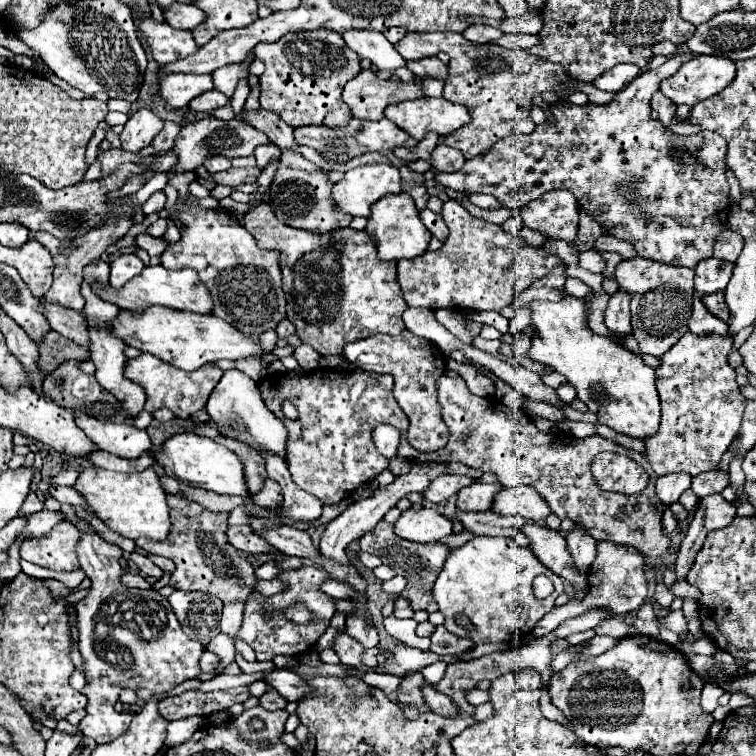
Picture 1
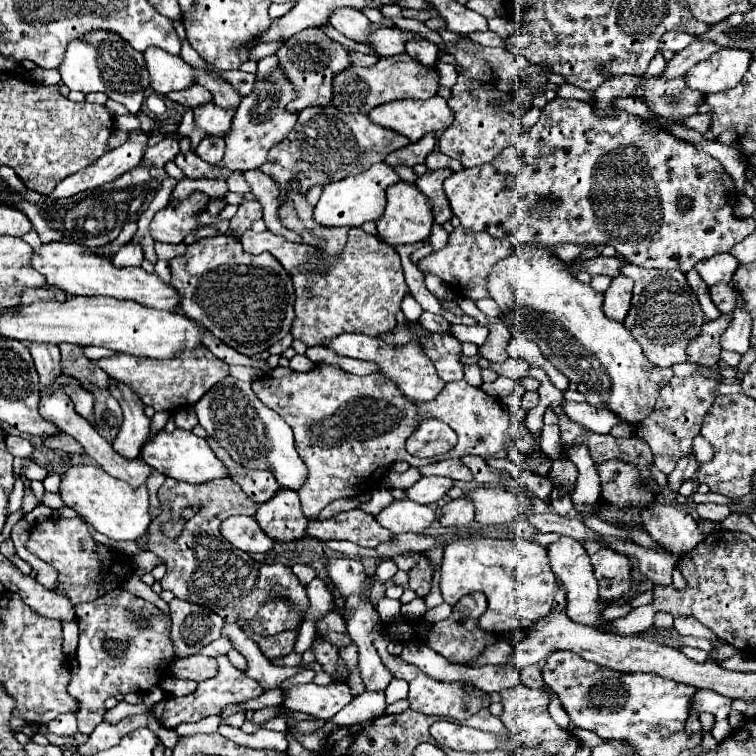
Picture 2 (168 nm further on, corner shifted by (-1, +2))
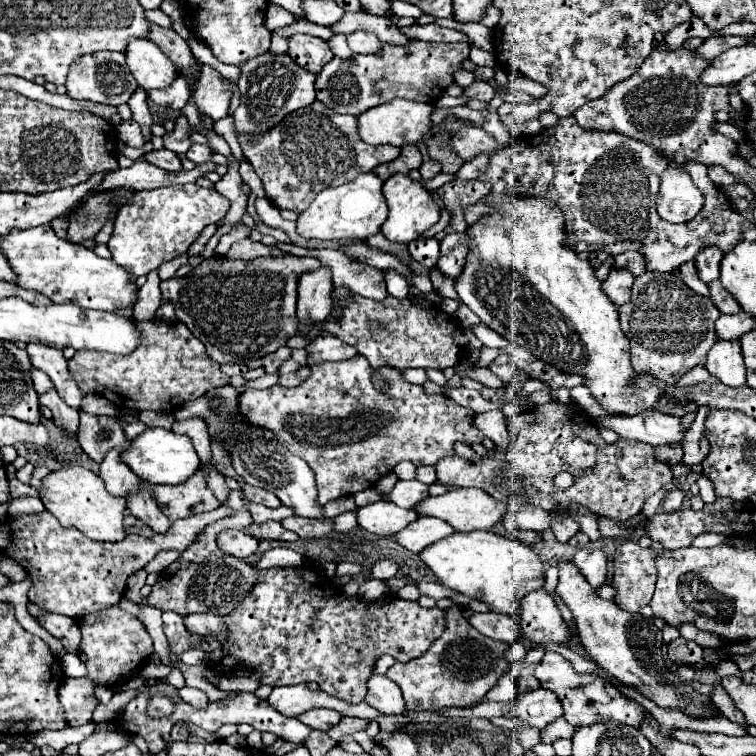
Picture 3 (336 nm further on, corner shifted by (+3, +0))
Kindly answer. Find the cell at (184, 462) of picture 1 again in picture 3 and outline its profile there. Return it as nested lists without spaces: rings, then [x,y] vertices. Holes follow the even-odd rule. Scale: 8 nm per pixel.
[[[148,428],[134,438],[132,446],[126,450],[124,462],[128,462],[140,478],[154,480],[154,484],[184,484],[200,468],[200,458],[192,446],[192,440],[164,428]]]

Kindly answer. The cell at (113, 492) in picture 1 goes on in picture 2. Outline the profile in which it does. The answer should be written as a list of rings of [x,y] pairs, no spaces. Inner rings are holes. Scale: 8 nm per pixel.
[[[78,464],[68,468],[62,474],[60,498],[68,508],[76,510],[86,524],[94,526],[96,532],[106,534],[112,540],[138,540],[144,536],[150,524],[146,486],[134,490],[124,480],[106,474],[100,466]]]

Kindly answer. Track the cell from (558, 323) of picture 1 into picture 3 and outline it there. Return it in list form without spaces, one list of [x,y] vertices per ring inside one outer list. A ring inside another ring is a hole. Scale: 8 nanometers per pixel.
[[[498,196],[490,198],[498,208],[490,216],[484,216],[474,228],[468,228],[470,236],[470,260],[466,272],[456,280],[456,292],[460,300],[478,318],[508,338],[510,344],[530,350],[538,360],[556,366],[560,372],[578,374],[584,378],[584,386],[592,398],[610,414],[634,416],[654,406],[662,394],[662,386],[640,388],[634,384],[638,372],[630,364],[630,344],[618,322],[618,308],[600,290],[600,280],[594,276],[594,268],[588,260],[580,260],[574,250],[562,246],[564,224],[558,208],[542,198],[518,198]]]

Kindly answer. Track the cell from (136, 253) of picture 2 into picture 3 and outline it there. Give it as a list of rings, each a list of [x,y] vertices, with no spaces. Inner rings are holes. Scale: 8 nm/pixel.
[[[198,184],[136,192],[134,200],[130,200],[130,204],[118,212],[118,220],[110,238],[112,260],[134,276],[148,274],[150,270],[158,268],[162,260],[172,260],[174,256],[184,254],[200,236],[204,226],[224,218],[228,208],[230,202],[222,194]]]

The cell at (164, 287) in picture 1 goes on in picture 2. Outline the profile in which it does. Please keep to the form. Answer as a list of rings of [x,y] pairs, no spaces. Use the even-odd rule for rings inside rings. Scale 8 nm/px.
[[[42,244],[34,250],[30,266],[34,266],[34,270],[38,270],[46,278],[48,286],[56,286],[72,296],[112,296],[118,300],[134,300],[142,306],[154,306],[158,310],[176,308],[180,304],[180,294],[172,286],[164,284],[156,274],[148,274],[142,268],[116,268],[110,258],[100,256],[80,244]]]

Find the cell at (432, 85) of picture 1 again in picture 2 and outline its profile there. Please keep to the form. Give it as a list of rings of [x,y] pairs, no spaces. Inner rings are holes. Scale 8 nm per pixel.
[[[438,64],[438,72],[440,72],[440,84],[444,86],[444,88],[452,88],[454,86],[454,82],[456,82],[456,70],[454,70],[454,66],[450,66],[450,64]]]

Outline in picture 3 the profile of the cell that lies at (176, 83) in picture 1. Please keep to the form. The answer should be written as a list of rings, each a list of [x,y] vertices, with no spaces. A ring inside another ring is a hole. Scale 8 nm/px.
[[[130,40],[126,48],[126,62],[144,90],[168,88],[178,76],[174,64],[150,40]]]

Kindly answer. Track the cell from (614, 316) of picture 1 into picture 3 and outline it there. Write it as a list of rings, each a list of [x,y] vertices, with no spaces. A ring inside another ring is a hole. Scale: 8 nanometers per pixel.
[[[612,270],[610,276],[602,282],[602,292],[612,300],[616,306],[624,306],[630,302],[630,288],[634,276],[626,270]]]

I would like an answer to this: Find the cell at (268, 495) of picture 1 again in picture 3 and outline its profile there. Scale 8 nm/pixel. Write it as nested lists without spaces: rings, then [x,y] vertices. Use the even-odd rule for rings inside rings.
[[[266,520],[262,524],[254,524],[248,528],[248,532],[258,538],[258,540],[286,540],[286,542],[294,542],[298,540],[298,536],[294,532],[288,532],[280,522],[276,520]]]

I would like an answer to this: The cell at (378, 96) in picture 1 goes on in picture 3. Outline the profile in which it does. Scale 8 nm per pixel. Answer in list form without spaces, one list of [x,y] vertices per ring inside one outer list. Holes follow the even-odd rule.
[[[412,40],[406,46],[384,44],[378,56],[356,54],[352,60],[334,58],[316,76],[316,100],[338,114],[352,116],[360,116],[368,108],[390,102],[394,98],[436,104],[446,86],[452,84],[452,74],[460,68],[460,62],[468,58],[468,52],[468,44]]]

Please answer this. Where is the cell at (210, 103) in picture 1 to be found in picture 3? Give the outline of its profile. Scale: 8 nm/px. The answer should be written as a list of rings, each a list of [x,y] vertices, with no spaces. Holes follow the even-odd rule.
[[[178,76],[174,80],[174,84],[170,88],[164,88],[164,90],[150,90],[148,92],[148,98],[160,106],[168,106],[168,108],[174,108],[174,110],[182,110],[188,100],[190,100],[190,88],[188,88],[188,82],[182,80],[182,76]]]

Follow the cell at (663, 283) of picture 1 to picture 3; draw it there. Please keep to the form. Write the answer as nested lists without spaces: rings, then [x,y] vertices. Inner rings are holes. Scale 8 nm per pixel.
[[[640,274],[632,284],[632,300],[620,306],[620,326],[630,340],[632,368],[640,374],[656,376],[666,384],[676,384],[686,370],[706,362],[708,350],[716,342],[714,320],[718,316],[720,312],[712,300],[692,292],[676,274]]]

